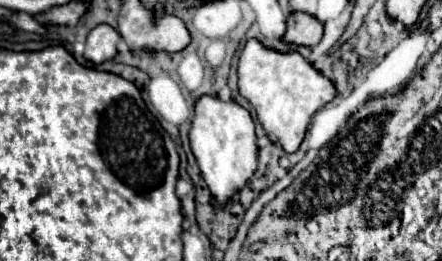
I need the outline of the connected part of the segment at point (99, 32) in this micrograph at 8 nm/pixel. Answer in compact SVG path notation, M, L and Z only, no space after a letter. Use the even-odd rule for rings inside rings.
M97 25L85 41L85 59L91 63L111 61L117 55L119 33L109 25Z

